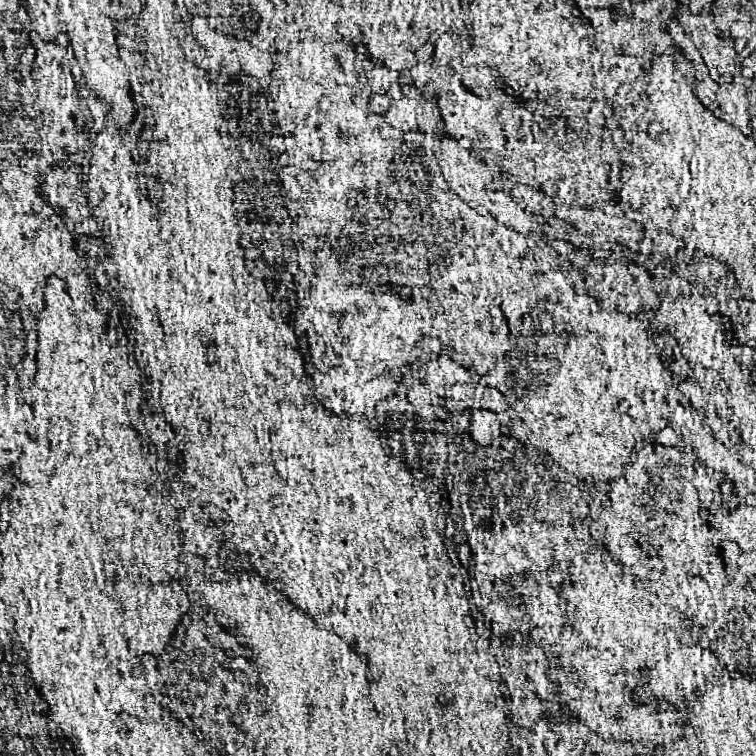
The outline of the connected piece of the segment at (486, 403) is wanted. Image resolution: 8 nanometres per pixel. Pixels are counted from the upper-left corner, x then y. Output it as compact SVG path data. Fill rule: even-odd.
M483 387L479 405L485 407L485 409L489 409L489 411L501 413L501 411L507 407L507 399L505 399L505 395L499 393L497 389L493 389L493 387Z

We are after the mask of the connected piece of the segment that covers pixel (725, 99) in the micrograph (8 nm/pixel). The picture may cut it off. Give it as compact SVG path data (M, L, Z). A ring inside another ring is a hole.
M719 81L717 85L717 103L729 123L733 123L743 133L749 133L749 113L743 83Z

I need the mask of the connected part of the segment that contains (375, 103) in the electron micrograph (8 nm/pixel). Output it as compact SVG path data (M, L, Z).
M371 95L371 109L377 113L377 115L385 115L387 113L387 109L389 109L389 103L391 103L391 99L389 99L389 95Z

